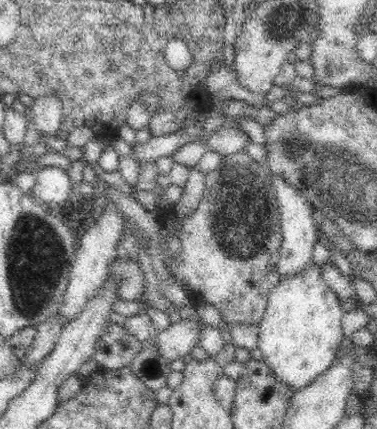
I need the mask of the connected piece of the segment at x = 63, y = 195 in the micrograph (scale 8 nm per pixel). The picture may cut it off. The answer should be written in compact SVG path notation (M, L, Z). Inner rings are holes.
M46 167L34 172L36 182L30 191L46 209L57 211L62 209L71 193L71 181L68 172L57 167Z

